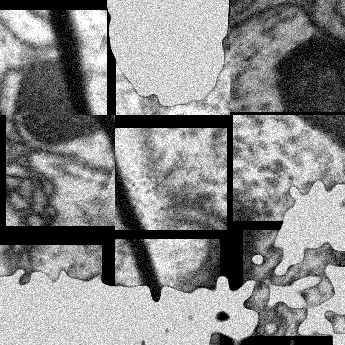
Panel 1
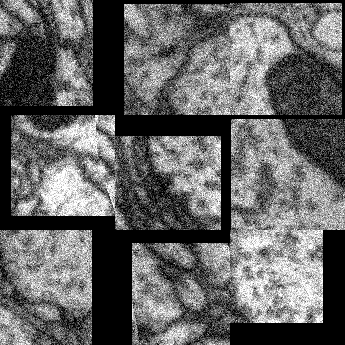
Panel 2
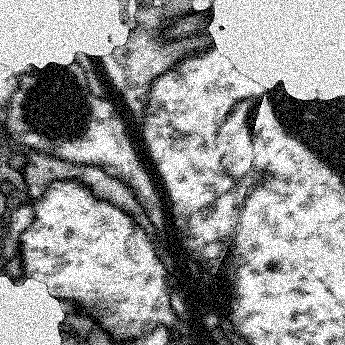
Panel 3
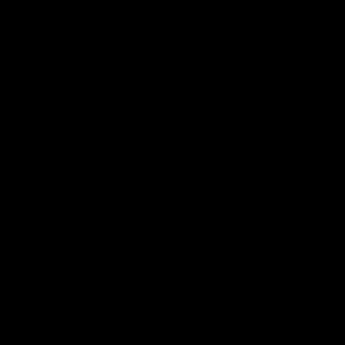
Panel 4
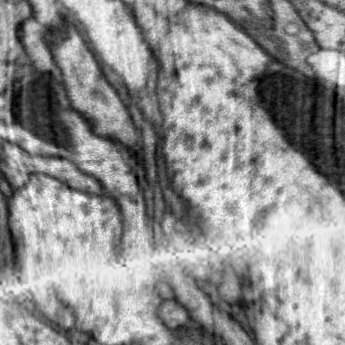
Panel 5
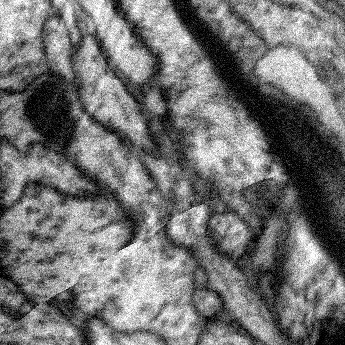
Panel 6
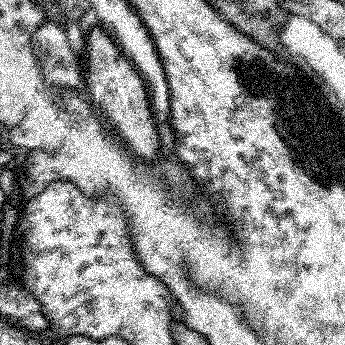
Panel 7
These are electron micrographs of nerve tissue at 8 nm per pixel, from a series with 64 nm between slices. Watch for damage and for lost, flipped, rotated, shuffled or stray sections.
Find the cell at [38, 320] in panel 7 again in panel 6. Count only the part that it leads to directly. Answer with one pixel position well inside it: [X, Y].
[5, 291]

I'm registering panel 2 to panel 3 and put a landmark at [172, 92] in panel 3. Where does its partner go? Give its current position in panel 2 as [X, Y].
[204, 53]

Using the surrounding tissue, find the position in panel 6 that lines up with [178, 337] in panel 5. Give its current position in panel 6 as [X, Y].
[209, 316]

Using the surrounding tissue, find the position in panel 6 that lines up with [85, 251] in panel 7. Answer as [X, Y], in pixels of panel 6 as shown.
[65, 250]

